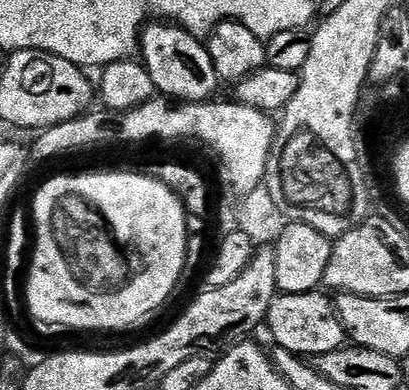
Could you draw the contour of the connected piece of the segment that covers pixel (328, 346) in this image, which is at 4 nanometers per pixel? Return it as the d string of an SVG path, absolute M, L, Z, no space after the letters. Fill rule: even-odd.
M321 291L307 294L279 293L268 307L265 327L268 328L273 343L287 349L293 355L316 357L335 352L347 341L341 319L330 296L325 297Z

